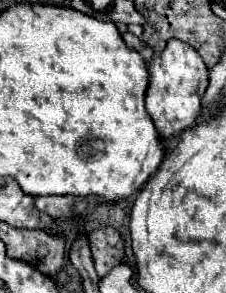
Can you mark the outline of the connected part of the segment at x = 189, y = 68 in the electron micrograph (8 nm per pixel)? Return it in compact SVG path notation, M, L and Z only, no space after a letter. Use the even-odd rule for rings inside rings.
M168 40L166 50L148 64L150 82L146 90L146 110L154 120L154 126L162 140L176 136L196 124L202 108L202 96L208 86L208 68L200 54L182 40Z

